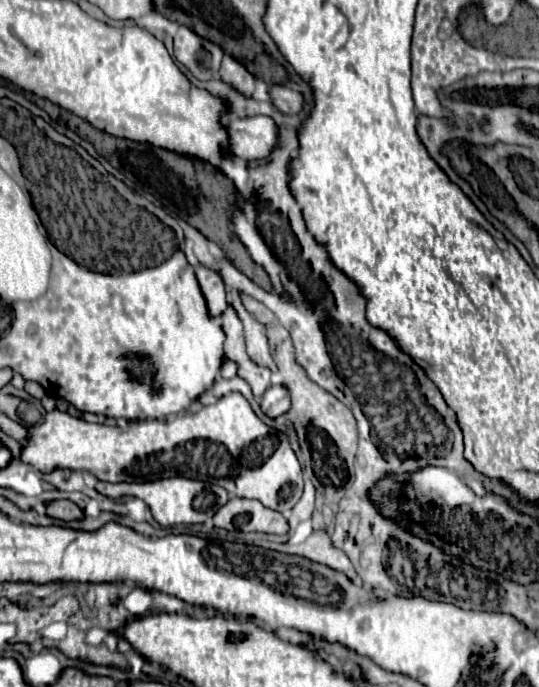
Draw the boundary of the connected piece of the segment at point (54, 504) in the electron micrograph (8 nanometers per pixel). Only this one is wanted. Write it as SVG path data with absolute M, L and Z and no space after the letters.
M50 501L46 503L46 513L54 519L62 519L62 521L74 521L74 519L82 519L84 513L78 505L74 505L72 501Z

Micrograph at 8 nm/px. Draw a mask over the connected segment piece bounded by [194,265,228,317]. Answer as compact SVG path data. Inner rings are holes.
M198 265L194 271L196 271L196 281L200 285L200 291L202 291L206 307L208 307L208 315L220 317L222 311L228 307L226 291L224 291L224 283L222 283L220 275L204 265Z

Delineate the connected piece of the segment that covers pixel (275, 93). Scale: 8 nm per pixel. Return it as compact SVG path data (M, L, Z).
M272 85L268 89L268 95L270 95L270 101L272 105L280 111L280 113L286 113L286 115L294 115L300 111L302 107L302 95L294 89L288 89L284 85Z

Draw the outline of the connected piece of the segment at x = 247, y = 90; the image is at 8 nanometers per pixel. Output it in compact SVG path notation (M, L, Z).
M224 55L222 59L222 67L220 67L220 79L228 85L232 85L238 93L242 93L244 97L252 97L254 87L256 87L256 77L250 75L244 65L240 65L236 59L232 59L230 55Z

